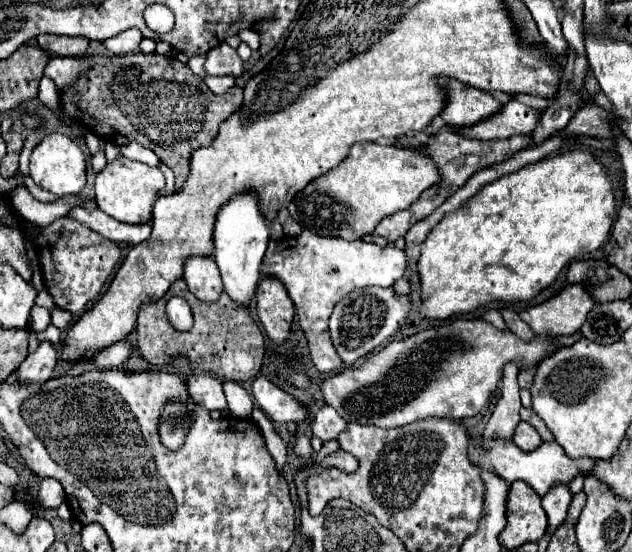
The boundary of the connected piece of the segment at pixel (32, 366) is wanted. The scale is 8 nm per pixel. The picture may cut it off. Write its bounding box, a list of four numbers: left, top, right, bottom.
[17,342,57,384]

